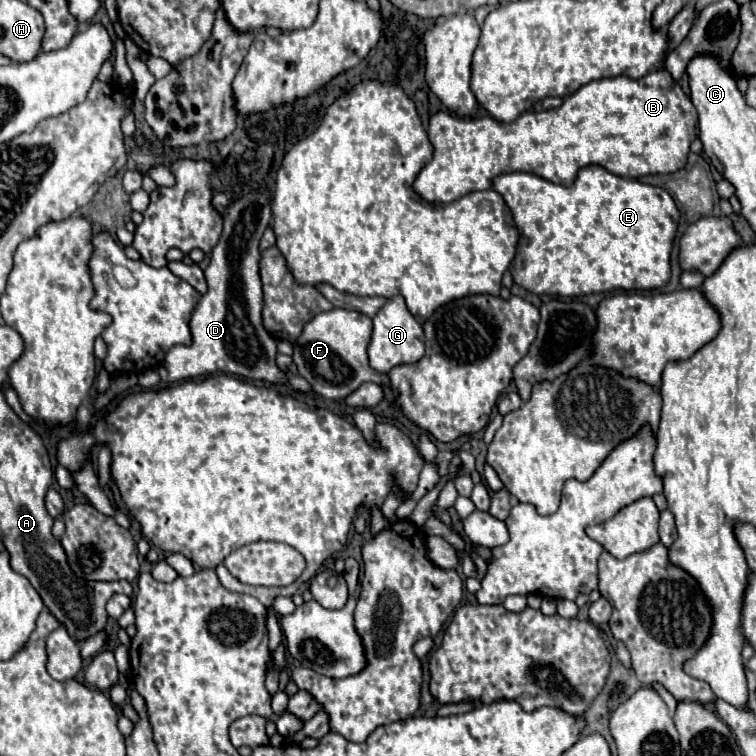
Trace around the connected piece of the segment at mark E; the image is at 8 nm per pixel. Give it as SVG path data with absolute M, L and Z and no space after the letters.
M586 166L572 186L560 186L528 172L508 172L494 180L494 190L504 196L520 232L516 256L510 264L518 286L534 294L586 296L614 288L652 290L670 280L670 254L680 212L664 188L616 176L602 166Z

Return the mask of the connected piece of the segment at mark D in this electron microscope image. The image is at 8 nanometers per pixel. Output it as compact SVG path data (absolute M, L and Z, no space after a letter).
M252 192L234 204L228 206L224 216L224 230L210 254L210 264L204 270L208 292L200 298L196 304L196 310L190 318L190 332L192 332L192 344L190 346L174 346L164 362L158 367L161 381L182 382L188 378L198 378L204 374L234 374L242 376L244 380L266 380L272 384L286 382L286 374L276 364L276 342L262 326L262 284L258 274L258 262L260 262L260 238L270 224L272 212L270 212L272 200L266 192Z

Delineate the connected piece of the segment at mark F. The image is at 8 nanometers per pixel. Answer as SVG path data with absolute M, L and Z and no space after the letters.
M332 308L316 314L294 344L294 364L298 374L308 380L312 390L330 400L342 400L364 382L376 382L392 389L387 374L380 374L368 364L368 340L372 334L372 320L356 310Z

